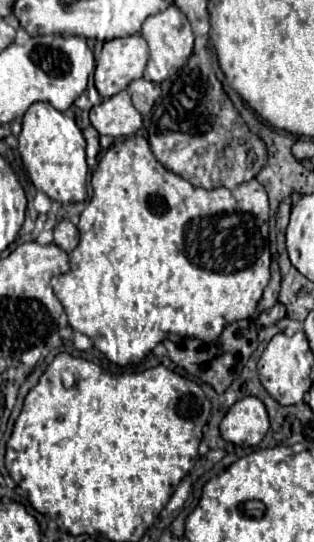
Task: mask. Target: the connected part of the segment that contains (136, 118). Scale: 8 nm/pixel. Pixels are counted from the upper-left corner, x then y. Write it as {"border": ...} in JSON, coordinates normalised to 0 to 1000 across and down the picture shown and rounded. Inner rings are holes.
{"border":[[[376,170],[287,203],[287,225],[312,247],[420,251],[452,232],[452,214],[420,196],[408,170]]]}

